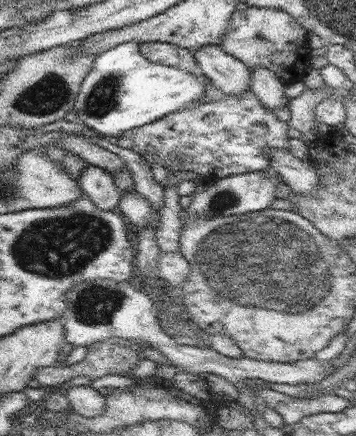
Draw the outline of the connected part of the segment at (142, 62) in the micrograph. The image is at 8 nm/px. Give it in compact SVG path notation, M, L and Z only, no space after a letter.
M126 42L95 57L90 72L83 78L75 97L73 111L82 124L111 140L124 131L142 127L170 113L202 102L208 79L146 60L139 51L140 42Z

